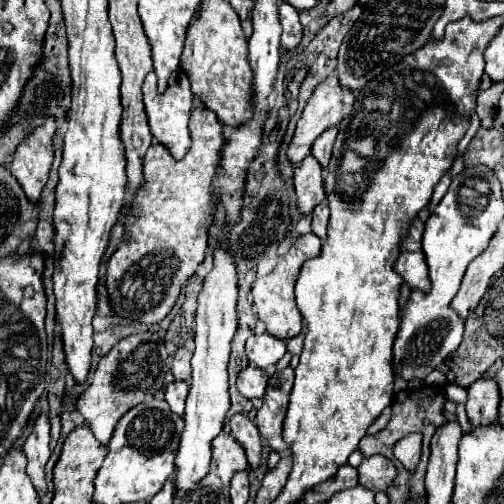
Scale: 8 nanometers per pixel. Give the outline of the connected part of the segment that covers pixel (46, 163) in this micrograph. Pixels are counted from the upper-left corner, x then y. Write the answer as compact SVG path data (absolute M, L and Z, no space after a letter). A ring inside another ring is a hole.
M47 119L43 127L37 127L19 145L9 165L9 171L21 183L31 203L39 201L41 189L49 179L49 169L53 163L53 135L55 135L55 121Z

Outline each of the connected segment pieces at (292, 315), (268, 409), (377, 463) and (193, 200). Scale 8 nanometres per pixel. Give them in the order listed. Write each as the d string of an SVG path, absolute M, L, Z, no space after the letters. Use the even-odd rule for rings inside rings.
M307 233L307 235L301 235L293 247L279 259L279 263L275 265L273 273L271 275L265 275L265 277L259 277L253 285L253 305L257 309L257 317L267 325L267 331L283 341L289 341L291 337L299 335L301 329L303 329L303 317L295 305L295 295L293 295L293 287L295 287L295 281L297 281L297 275L301 271L301 265L311 259L311 257L317 257L321 253L321 239L315 235L315 233Z
M287 367L281 373L275 373L269 377L267 395L263 397L263 409L257 411L255 423L263 435L263 439L269 443L273 451L287 451L287 443L283 439L283 419L289 407L289 393L293 387L293 369Z
M371 455L363 459L363 463L357 469L359 469L359 483L373 489L375 493L385 491L397 473L397 467L383 455Z
M203 103L191 111L189 131L193 143L183 159L175 159L161 143L153 143L145 153L145 185L127 217L129 241L107 263L105 281L111 307L121 319L147 325L159 323L173 309L181 287L205 257L209 225L217 203L213 179L219 171L225 139L217 115L207 111Z

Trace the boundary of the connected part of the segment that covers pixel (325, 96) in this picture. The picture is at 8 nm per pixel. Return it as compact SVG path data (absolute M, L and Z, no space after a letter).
M329 75L329 77L313 91L313 95L309 97L309 101L307 101L303 113L301 113L301 119L297 121L295 135L293 135L293 139L291 139L289 147L287 147L287 157L289 157L289 161L291 161L293 165L301 163L301 161L309 155L313 141L315 141L323 131L327 131L329 127L335 127L337 123L341 123L341 121L351 113L351 109L353 109L353 95L351 95L351 91L341 89L341 85L339 85L339 81L337 81L337 75Z

